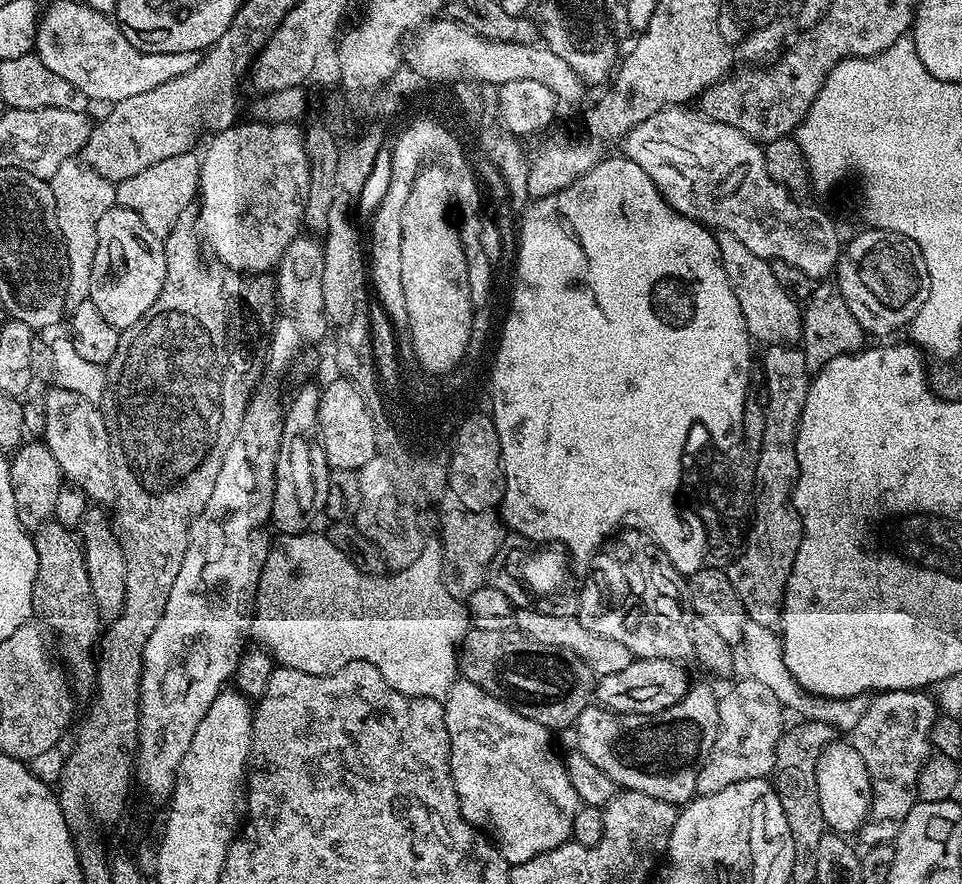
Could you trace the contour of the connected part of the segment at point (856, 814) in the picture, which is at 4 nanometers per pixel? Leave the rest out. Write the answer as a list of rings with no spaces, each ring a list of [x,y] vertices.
[[[833,742],[818,758],[816,785],[818,786],[818,806],[822,806],[825,825],[836,834],[859,833],[860,825],[868,818],[872,806],[872,783],[862,762],[862,754],[854,750],[851,742]]]

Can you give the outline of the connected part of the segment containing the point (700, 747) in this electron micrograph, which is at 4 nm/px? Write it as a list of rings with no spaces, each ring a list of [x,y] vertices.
[[[693,683],[678,703],[653,716],[611,712],[609,708],[599,706],[584,708],[582,714],[578,714],[574,725],[575,747],[621,789],[645,792],[654,798],[662,798],[662,802],[684,806],[696,796],[696,772],[688,767],[710,754],[719,725],[717,693],[712,693],[712,688],[708,684]]]

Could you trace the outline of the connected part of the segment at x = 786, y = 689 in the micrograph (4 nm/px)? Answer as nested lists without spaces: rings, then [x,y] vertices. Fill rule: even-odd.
[[[748,620],[746,629],[743,630],[743,648],[746,652],[746,662],[749,670],[747,673],[754,680],[769,687],[787,711],[798,713],[801,719],[824,722],[840,732],[843,732],[843,730],[844,732],[850,732],[858,724],[865,705],[861,697],[849,697],[842,700],[813,696],[797,683],[788,669],[782,668],[784,662],[783,639],[773,627],[768,628],[762,626],[761,623]]]

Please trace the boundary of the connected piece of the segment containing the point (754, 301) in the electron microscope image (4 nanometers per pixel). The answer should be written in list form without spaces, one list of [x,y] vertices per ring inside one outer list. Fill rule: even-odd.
[[[717,231],[715,238],[720,251],[720,261],[726,270],[726,278],[734,290],[734,298],[738,298],[738,306],[742,306],[742,314],[746,318],[748,335],[752,337],[753,341],[760,343],[761,340],[764,346],[774,344],[795,345],[802,336],[802,308],[801,305],[796,305],[795,298],[780,285],[780,280],[776,277],[775,270],[772,269],[775,267],[758,254],[746,250],[746,246],[742,246],[742,242],[738,242],[738,238],[734,238],[732,232]]]

